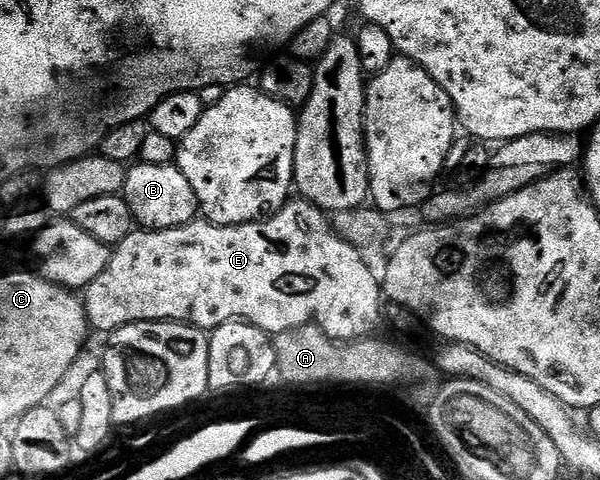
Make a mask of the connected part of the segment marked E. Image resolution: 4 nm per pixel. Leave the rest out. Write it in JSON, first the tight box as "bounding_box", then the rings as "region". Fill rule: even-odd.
{"bounding_box":[84,199,383,343],"region":[[[304,199],[290,200],[277,213],[259,221],[252,221],[246,225],[213,225],[204,219],[192,221],[190,225],[175,227],[167,231],[138,228],[127,239],[118,245],[112,246],[111,256],[103,275],[89,284],[84,290],[85,314],[89,316],[89,324],[94,330],[105,329],[112,331],[121,329],[131,323],[140,321],[183,321],[187,325],[194,325],[196,329],[212,331],[228,321],[246,321],[271,335],[286,333],[292,329],[301,329],[307,324],[314,324],[334,341],[348,343],[358,339],[369,339],[374,336],[377,324],[383,321],[383,289],[379,284],[379,277],[369,270],[369,265],[364,261],[362,250],[347,243],[331,227],[331,221],[322,210],[310,201]]]}

